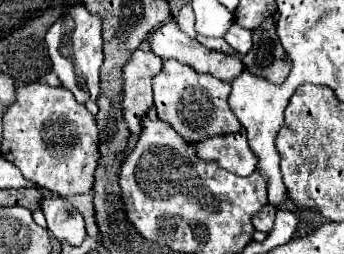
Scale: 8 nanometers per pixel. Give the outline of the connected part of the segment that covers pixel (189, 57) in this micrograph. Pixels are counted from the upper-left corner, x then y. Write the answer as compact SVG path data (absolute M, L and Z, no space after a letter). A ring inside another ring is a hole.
M165 22L163 26L159 26L157 30L149 32L147 38L145 38L145 48L149 48L151 52L155 52L159 58L167 60L167 58L173 58L173 60L179 60L181 64L187 64L191 68L195 68L197 72L205 72L205 74L211 74L215 78L221 78L223 82L231 82L235 76L239 76L243 72L243 62L235 56L227 56L223 52L215 52L215 50L209 50L205 48L203 44L199 44L197 40L189 40L179 28L175 22Z

